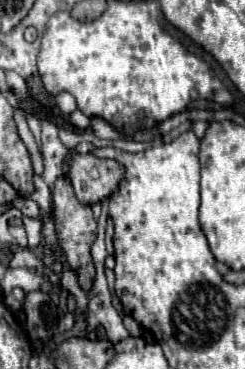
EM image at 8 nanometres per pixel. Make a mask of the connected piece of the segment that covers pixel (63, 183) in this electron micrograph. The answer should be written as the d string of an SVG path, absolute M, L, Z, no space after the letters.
M61 176L55 182L55 188L53 188L53 220L55 220L55 226L57 226L57 240L59 240L61 250L65 252L65 258L67 258L69 266L75 270L79 286L85 292L89 292L91 286L93 286L93 280L95 280L95 266L93 266L93 258L91 258L91 246L95 242L97 222L93 218L91 208L85 206L85 204L79 204L79 200L75 200L71 182L65 176Z

